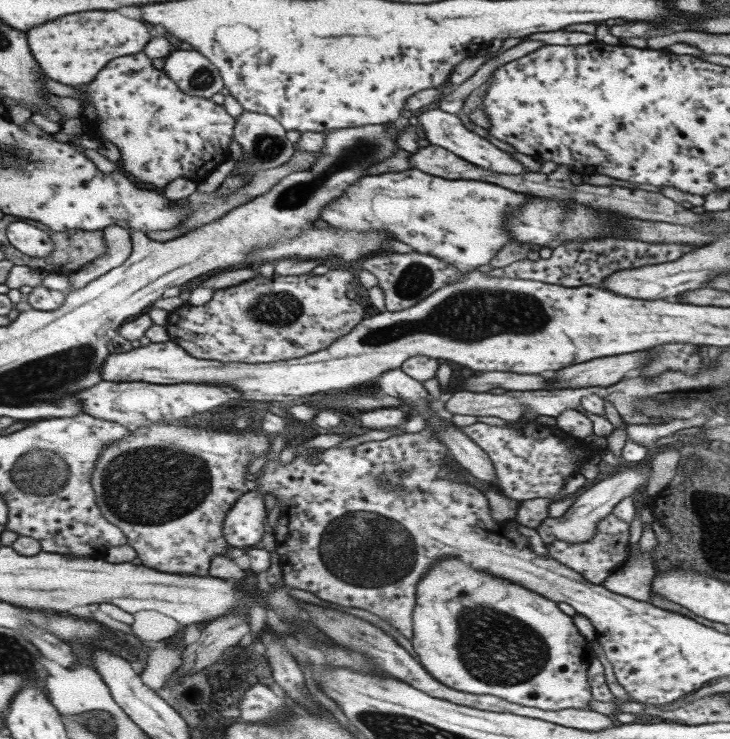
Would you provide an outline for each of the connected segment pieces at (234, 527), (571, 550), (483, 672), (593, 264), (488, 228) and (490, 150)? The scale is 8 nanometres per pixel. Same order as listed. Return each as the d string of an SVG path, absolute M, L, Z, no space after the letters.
M247 490L226 514L223 524L224 540L232 547L255 546L264 536L266 504L260 491Z
M608 514L600 522L598 528L594 532L594 536L588 542L578 542L578 544L570 544L570 542L562 542L562 540L553 541L547 545L548 555L556 561L564 563L564 566L580 573L588 582L595 585L602 585L602 582L612 573L623 567L623 563L629 557L631 523L624 521L618 516Z
M443 555L434 562L434 566L418 582L415 592L415 606L416 608L414 608L413 612L414 638L411 640L414 652L416 652L418 662L424 666L426 672L438 682L443 683L444 686L468 694L492 695L506 699L515 705L534 706L534 708L542 710L566 710L570 708L590 710L592 692L586 674L590 662L595 658L594 650L591 648L591 643L586 640L578 631L576 625L574 625L573 617L562 612L558 608L557 603L552 602L549 598L544 598L541 594L528 590L528 588L520 586L518 583L510 582L506 578L496 578L496 576L484 572L484 570L474 570L474 568L470 568L470 564L466 564L458 556Z
M596 240L596 242L572 242L572 244L562 244L552 249L552 256L548 256L548 260L518 260L513 264L508 264L503 268L496 268L487 272L492 278L522 278L526 280L536 280L538 282L546 282L550 284L558 284L570 288L584 285L600 286L604 284L604 279L622 270L638 269L642 266L660 265L668 262L675 262L678 258L685 254L692 253L696 248L701 246L693 246L692 244L652 244L652 242L638 242L638 240Z
M410 168L402 172L364 175L344 189L342 196L324 206L320 218L330 226L344 230L388 230L388 234L396 234L395 238L416 248L418 253L434 256L460 271L470 272L488 265L494 254L510 240L502 230L506 228L502 226L502 220L508 219L506 214L520 206L524 198L526 194L516 194L496 184L448 180Z
M434 108L423 111L417 119L423 126L424 134L426 135L426 143L441 146L453 152L456 156L464 158L466 162L476 164L476 166L482 166L482 168L492 170L492 172L500 172L500 174L527 173L522 162L514 159L510 153L496 147L484 137L480 137L478 134L474 133L474 131L469 130L456 114L450 114L444 112L444 110L440 110L440 108Z

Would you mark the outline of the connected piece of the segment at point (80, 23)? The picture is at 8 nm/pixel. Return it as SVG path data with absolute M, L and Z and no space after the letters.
M100 10L68 14L66 18L36 26L28 34L30 50L43 72L52 80L74 88L90 84L110 60L142 52L148 40L150 34L144 22L126 18L120 12Z

